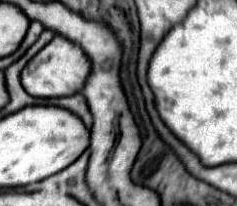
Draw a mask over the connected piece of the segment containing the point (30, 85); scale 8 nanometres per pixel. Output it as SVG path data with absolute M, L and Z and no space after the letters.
M55 35L51 43L47 43L25 65L21 73L21 83L25 91L33 97L69 97L69 95L79 93L79 89L85 87L85 79L89 77L89 71L91 71L91 59L85 55L85 51L77 43L61 35Z

